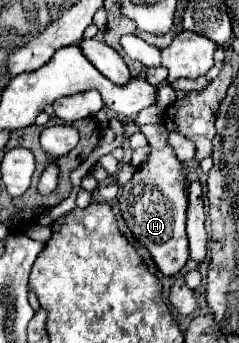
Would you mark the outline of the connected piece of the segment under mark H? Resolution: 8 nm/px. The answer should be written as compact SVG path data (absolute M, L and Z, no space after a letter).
M147 124L141 126L145 134L151 154L137 168L133 178L121 188L119 206L121 214L131 228L133 236L153 254L155 264L165 276L177 276L189 260L187 246L187 170L183 162L177 160L173 148L167 144L167 128L163 124Z

